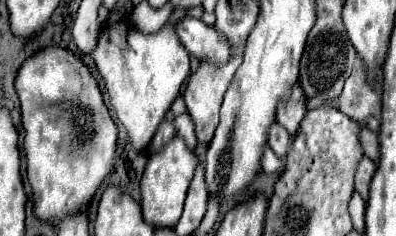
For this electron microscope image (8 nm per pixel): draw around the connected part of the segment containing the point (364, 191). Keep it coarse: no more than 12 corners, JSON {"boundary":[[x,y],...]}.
{"boundary":[[363,158],[355,172],[355,190],[367,200],[377,164]]}

